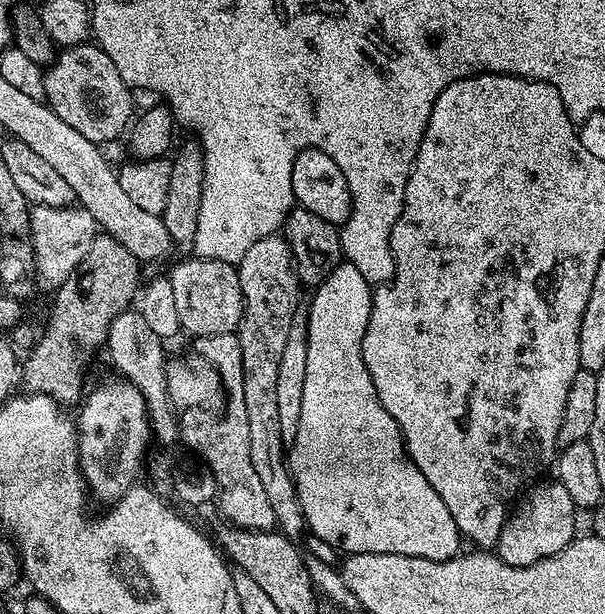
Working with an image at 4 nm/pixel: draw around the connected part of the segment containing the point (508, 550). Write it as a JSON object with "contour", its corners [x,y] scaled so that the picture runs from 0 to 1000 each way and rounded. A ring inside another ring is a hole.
{"contour":[[[919,782],[901,783],[889,783],[879,793],[883,798],[874,806],[869,803],[846,826],[845,836],[835,845],[818,901],[838,919],[876,922],[904,906],[917,906],[931,893],[937,893],[937,886],[947,881],[955,868],[954,842],[957,842],[957,832],[944,814],[937,795],[931,795],[931,788]]]}

